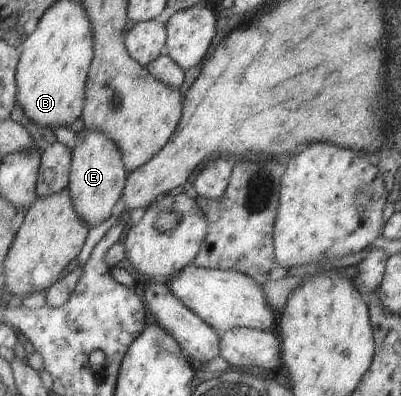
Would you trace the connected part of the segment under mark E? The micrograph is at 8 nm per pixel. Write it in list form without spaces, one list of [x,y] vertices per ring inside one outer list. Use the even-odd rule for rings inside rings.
[[[80,125],[75,127],[75,132],[76,143],[71,149],[69,183],[66,189],[76,216],[79,216],[90,229],[110,217],[114,204],[121,199],[127,172],[120,151],[107,134]]]

